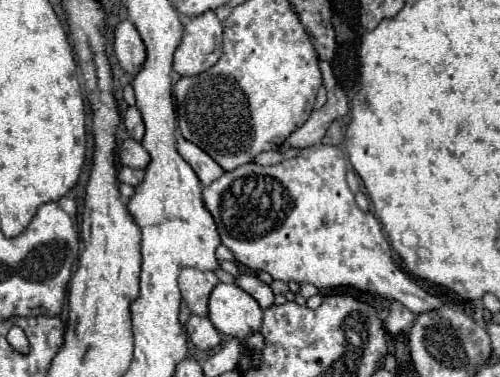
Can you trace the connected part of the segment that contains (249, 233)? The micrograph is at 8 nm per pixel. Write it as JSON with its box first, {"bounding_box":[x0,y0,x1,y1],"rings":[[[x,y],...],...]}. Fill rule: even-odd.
{"bounding_box":[204,146,450,314],"rings":[[[338,146],[304,148],[296,158],[284,160],[274,166],[244,164],[222,178],[204,186],[204,204],[214,216],[222,244],[248,268],[268,272],[274,280],[314,284],[316,288],[352,286],[368,290],[378,296],[402,302],[410,312],[422,314],[450,304],[446,296],[434,296],[422,290],[392,262],[390,244],[382,232],[378,218],[372,212],[362,212],[346,184],[346,158]]]}

